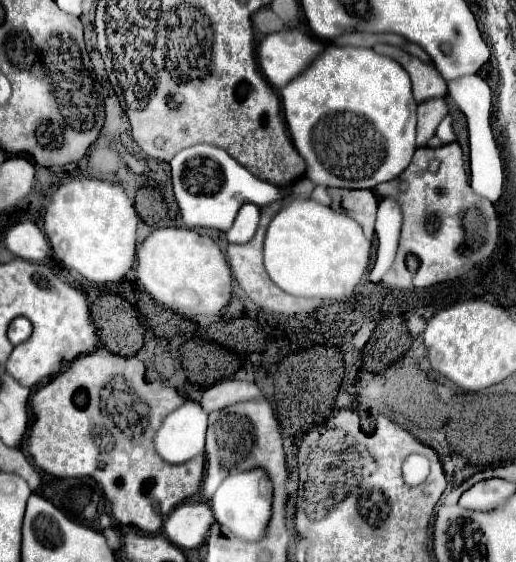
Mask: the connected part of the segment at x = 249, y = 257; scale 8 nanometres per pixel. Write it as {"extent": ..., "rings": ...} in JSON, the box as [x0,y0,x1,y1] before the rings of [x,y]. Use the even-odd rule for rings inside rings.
{"extent":[226,201,312,315],"rings":[[[274,201],[274,203],[270,203],[270,205],[260,207],[260,213],[262,213],[262,215],[260,215],[260,225],[258,225],[256,235],[254,235],[248,243],[244,243],[244,245],[228,245],[228,249],[226,249],[226,257],[228,257],[228,265],[230,265],[230,269],[232,269],[234,279],[238,281],[238,285],[244,289],[244,293],[246,293],[258,307],[262,307],[262,309],[266,309],[266,311],[270,311],[270,313],[294,315],[294,313],[312,309],[312,307],[308,305],[308,299],[288,295],[288,293],[284,293],[278,285],[270,283],[270,277],[266,275],[266,269],[264,269],[264,263],[262,263],[262,243],[264,243],[264,233],[266,233],[266,227],[268,227],[272,215],[274,215],[280,207],[282,207],[280,201]]]}

